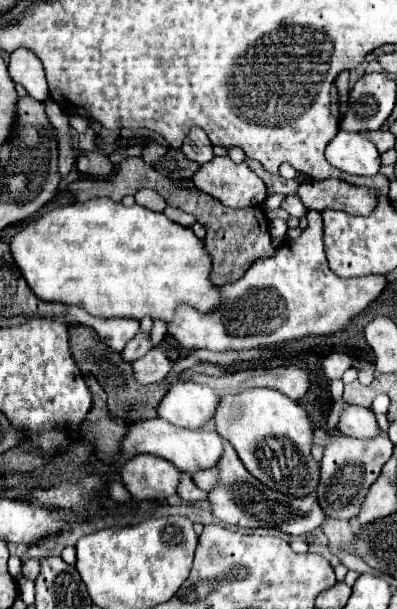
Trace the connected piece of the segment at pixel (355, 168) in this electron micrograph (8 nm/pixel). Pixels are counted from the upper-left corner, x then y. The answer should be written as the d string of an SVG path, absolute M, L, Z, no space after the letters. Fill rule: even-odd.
M340 131L328 143L326 159L350 175L376 175L380 171L380 153L360 133Z

